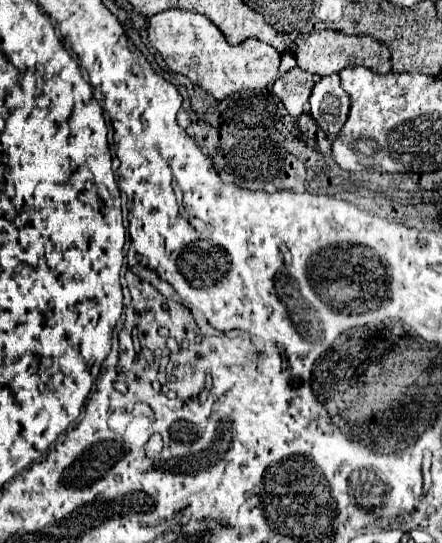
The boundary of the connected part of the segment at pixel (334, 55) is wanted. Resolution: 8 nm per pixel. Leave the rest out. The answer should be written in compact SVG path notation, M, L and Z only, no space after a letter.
M322 30L322 32L310 32L310 34L300 34L296 38L296 60L298 66L304 68L310 74L326 76L340 72L346 66L358 64L372 68L378 74L388 74L392 70L392 60L390 60L390 50L382 46L382 42L372 40L370 36L358 36L358 34L344 34L338 30Z

